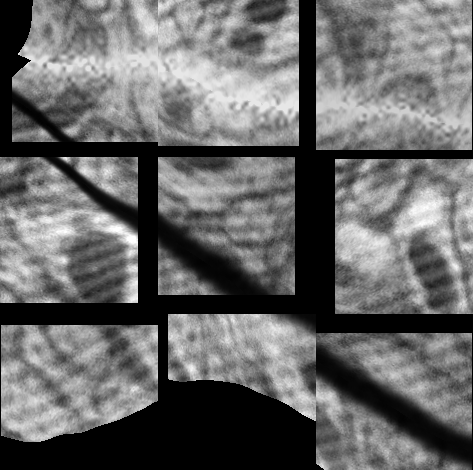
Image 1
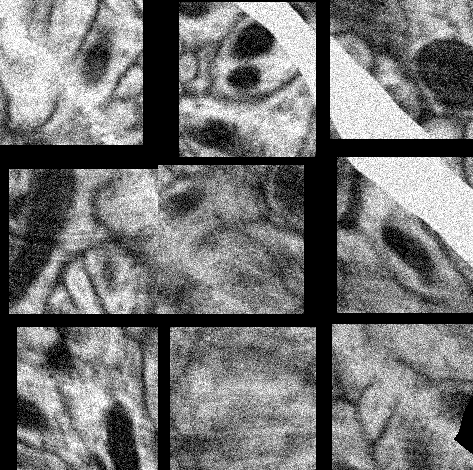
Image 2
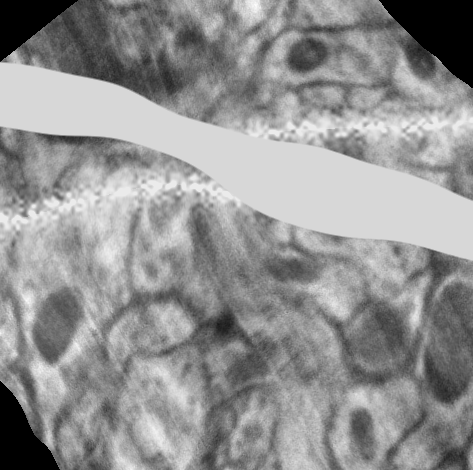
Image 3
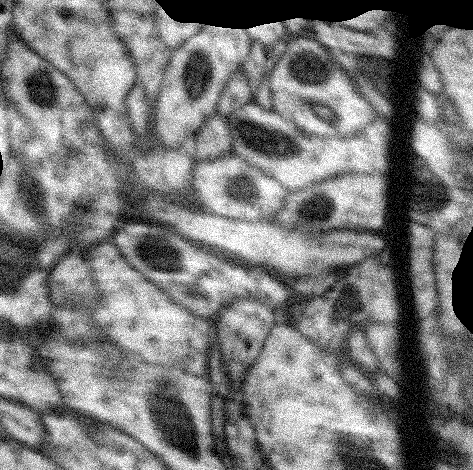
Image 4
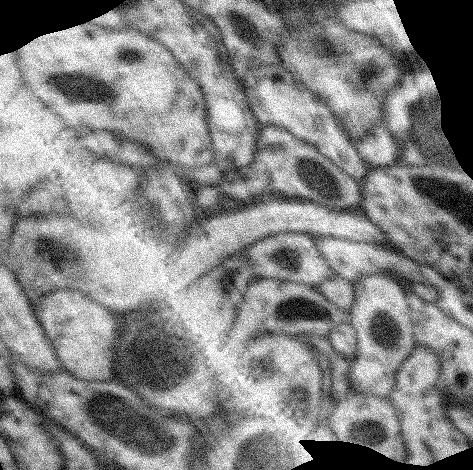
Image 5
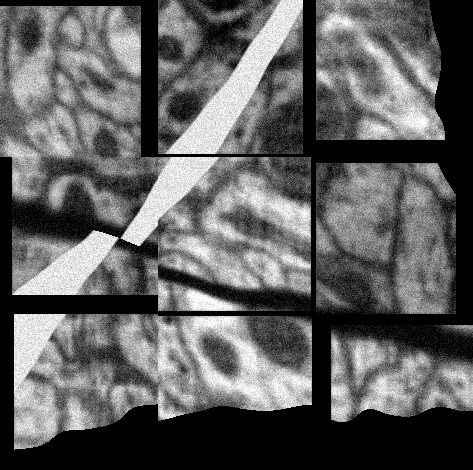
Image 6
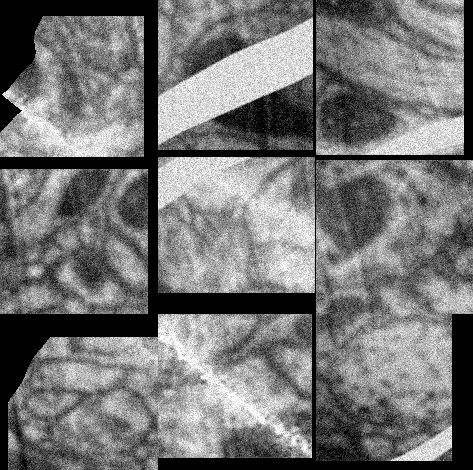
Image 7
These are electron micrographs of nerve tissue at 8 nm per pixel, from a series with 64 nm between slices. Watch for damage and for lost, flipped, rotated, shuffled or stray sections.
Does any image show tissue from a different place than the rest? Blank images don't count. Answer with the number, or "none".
7

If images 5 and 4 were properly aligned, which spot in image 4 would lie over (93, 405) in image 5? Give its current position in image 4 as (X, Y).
(433, 204)

